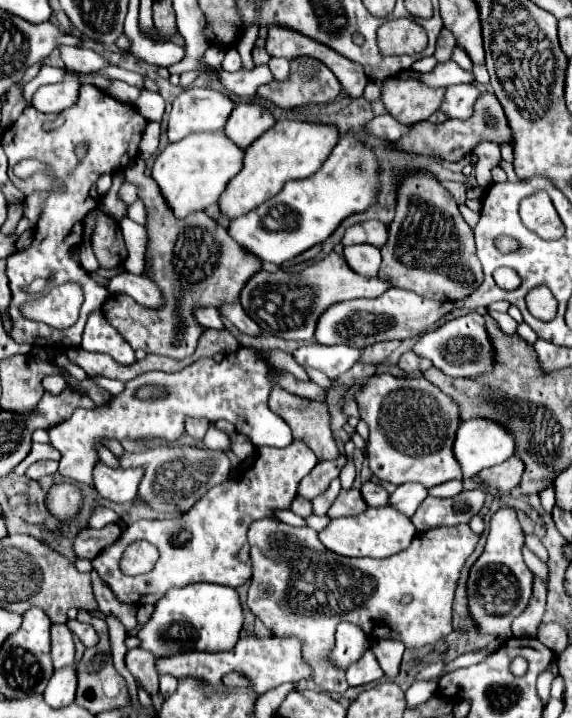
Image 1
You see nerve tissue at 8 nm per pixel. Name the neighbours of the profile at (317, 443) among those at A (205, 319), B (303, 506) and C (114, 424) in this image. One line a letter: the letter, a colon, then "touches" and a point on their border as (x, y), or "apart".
A: apart
B: apart
C: touches (278, 414)

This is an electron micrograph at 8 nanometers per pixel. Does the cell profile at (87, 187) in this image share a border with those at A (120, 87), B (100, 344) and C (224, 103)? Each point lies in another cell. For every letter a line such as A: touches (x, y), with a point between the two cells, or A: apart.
A: touches (118, 100)
B: touches (85, 324)
C: apart

